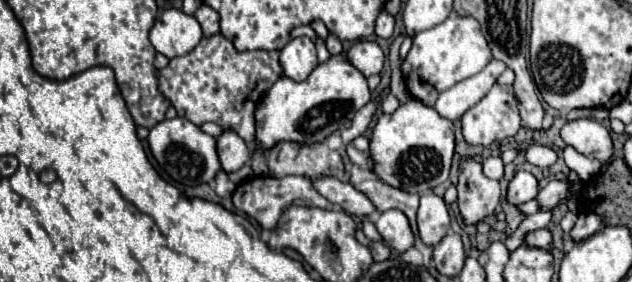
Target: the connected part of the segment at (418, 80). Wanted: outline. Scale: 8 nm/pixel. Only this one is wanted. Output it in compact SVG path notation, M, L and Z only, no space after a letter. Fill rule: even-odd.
M450 16L436 28L418 32L412 38L412 48L402 62L402 74L408 92L426 106L434 106L436 98L458 84L460 80L474 76L492 60L490 46L480 30L478 20L472 16Z

